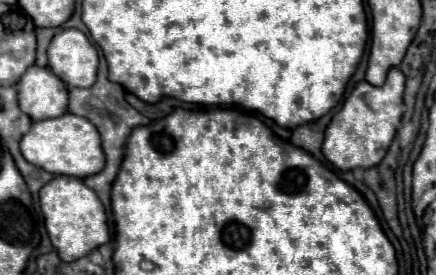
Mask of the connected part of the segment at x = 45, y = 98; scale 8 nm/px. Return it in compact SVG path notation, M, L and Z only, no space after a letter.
M32 65L16 83L20 109L32 121L60 117L68 111L68 87L48 67Z

